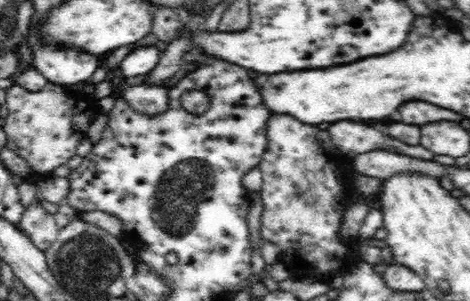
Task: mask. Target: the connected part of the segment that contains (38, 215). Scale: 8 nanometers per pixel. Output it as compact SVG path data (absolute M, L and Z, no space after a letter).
M36 200L25 208L17 225L32 239L36 247L44 252L54 244L59 231L54 215L47 212Z

